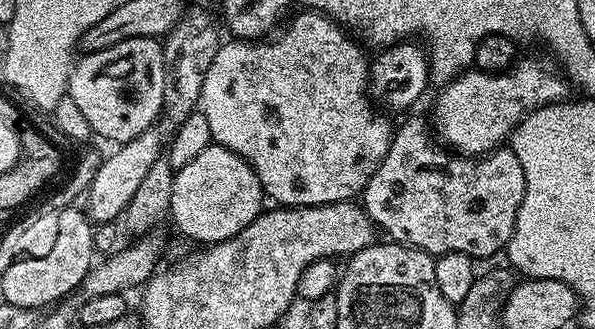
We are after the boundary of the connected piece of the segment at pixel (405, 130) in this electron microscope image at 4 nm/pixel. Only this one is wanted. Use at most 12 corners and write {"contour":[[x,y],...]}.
{"contour":[[395,129],[360,202],[391,242],[505,251],[525,191],[509,148]]}

